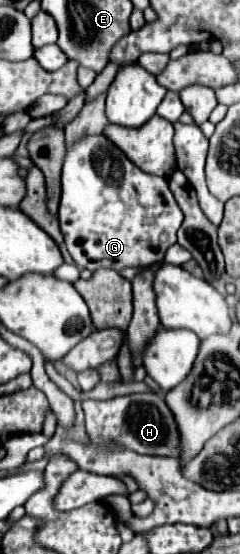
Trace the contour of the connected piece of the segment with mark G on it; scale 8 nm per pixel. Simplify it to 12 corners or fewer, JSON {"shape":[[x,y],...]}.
{"shape":[[105,136],[67,150],[59,222],[79,268],[161,262],[167,178]]}

